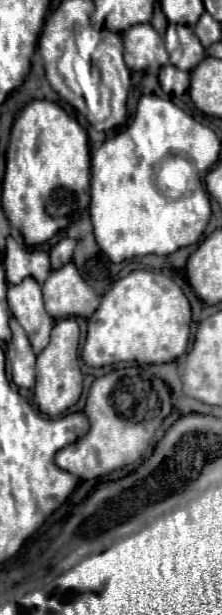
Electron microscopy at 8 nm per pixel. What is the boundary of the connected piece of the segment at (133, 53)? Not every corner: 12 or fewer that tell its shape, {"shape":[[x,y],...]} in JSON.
{"shape":[[150,24],[122,34],[130,70],[168,64],[164,38]]}

